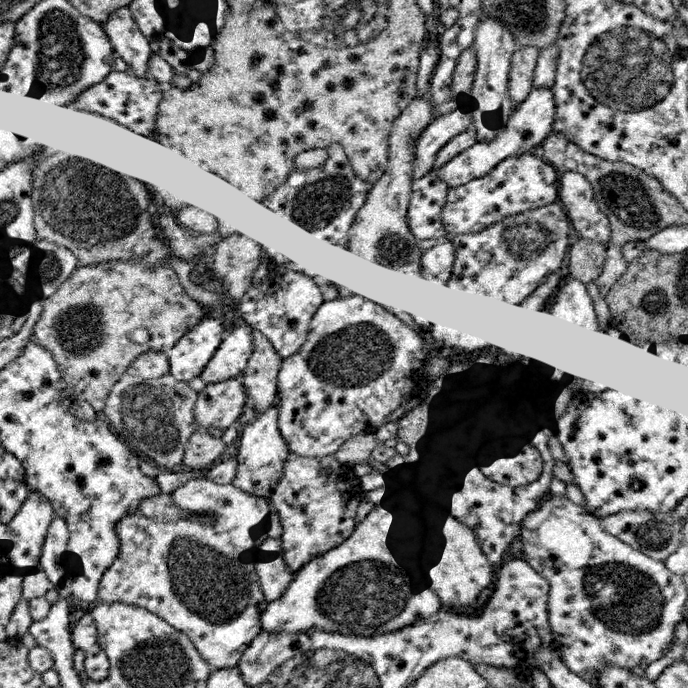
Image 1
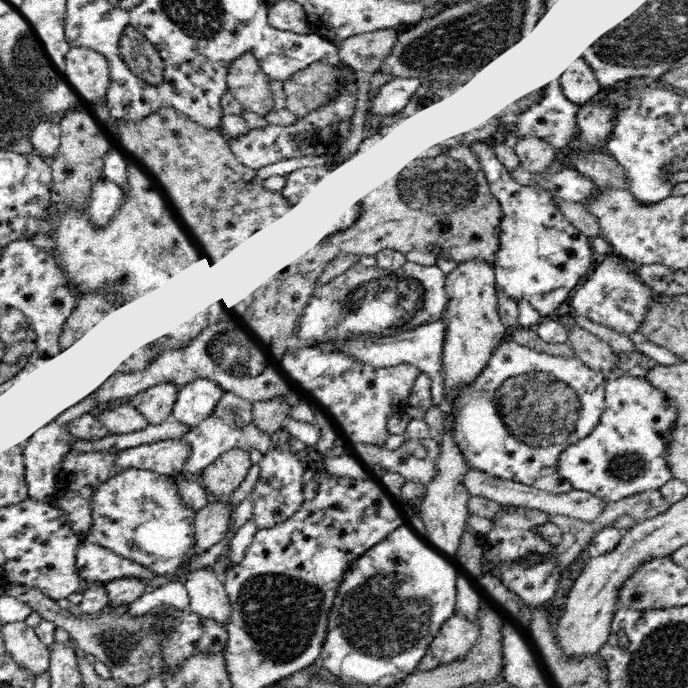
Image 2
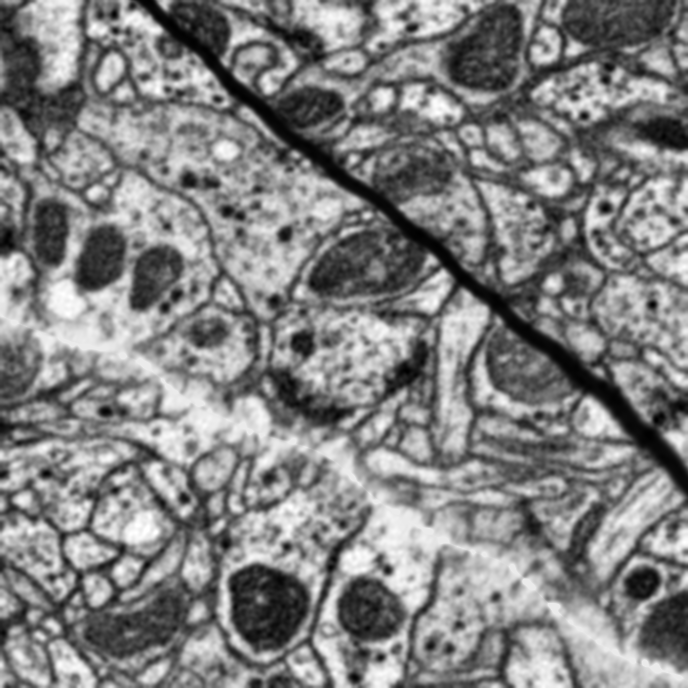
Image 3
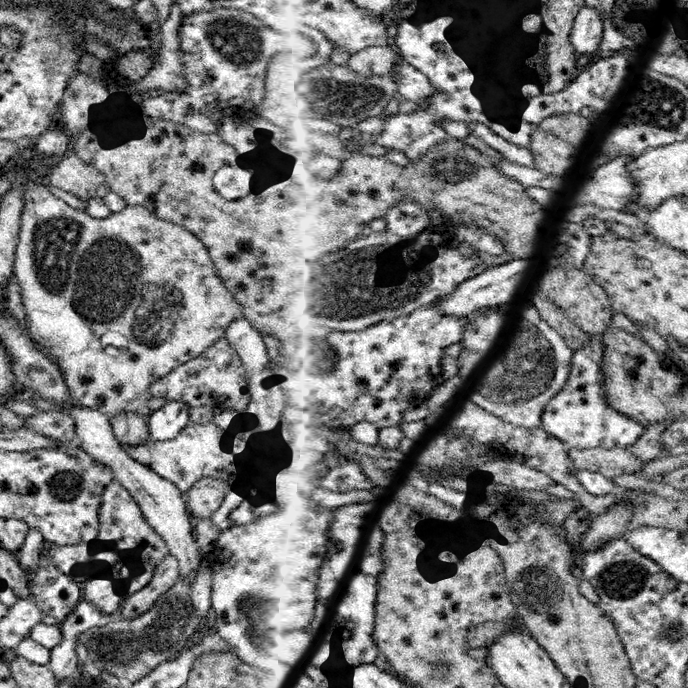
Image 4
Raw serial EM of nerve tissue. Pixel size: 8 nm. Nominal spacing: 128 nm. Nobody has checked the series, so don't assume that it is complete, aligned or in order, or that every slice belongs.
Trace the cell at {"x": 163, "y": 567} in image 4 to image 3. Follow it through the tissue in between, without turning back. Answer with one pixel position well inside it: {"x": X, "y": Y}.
{"x": 157, "y": 573}

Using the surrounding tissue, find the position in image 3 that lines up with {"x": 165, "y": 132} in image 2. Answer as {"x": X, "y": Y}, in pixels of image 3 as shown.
{"x": 195, "y": 124}

